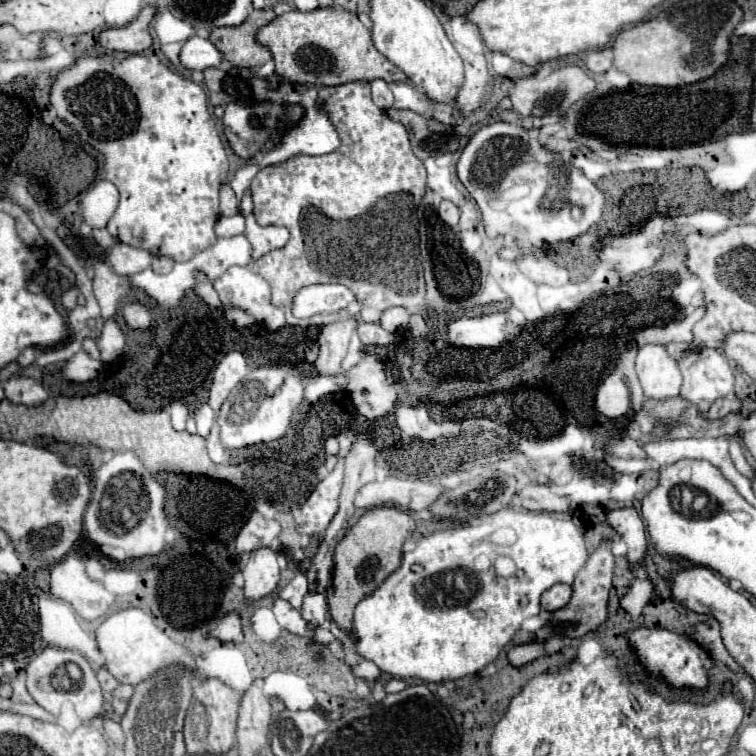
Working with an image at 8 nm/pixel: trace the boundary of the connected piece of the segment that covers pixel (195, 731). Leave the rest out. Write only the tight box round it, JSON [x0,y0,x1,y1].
[185,679,241,755]

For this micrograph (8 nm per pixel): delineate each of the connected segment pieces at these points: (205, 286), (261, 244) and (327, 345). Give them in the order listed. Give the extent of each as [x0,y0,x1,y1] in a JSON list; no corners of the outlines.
[[197,277,223,311],[245,215,289,261],[315,323,351,375]]

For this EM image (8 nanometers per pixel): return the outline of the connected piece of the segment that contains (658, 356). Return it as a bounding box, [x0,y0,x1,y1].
[635,345,681,399]

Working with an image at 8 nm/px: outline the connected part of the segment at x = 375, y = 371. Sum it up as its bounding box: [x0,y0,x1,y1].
[347,355,397,419]

